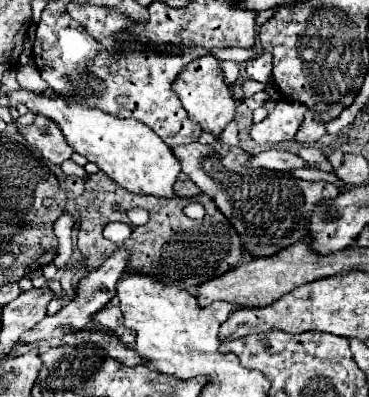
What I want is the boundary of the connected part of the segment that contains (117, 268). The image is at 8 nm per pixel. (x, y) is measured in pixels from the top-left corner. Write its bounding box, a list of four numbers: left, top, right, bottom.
[20,248,130,344]

